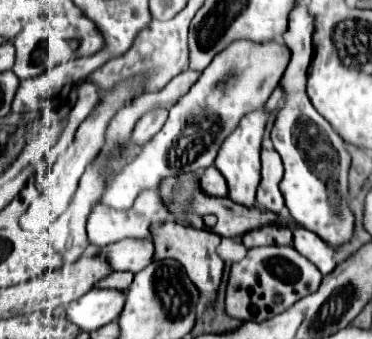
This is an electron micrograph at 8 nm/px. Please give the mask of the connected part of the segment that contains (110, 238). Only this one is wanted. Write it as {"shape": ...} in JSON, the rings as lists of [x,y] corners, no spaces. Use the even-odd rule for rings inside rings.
{"shape":[[[146,191],[138,195],[138,201],[128,211],[114,211],[114,209],[102,209],[102,205],[94,205],[90,217],[88,217],[88,241],[96,247],[116,243],[120,239],[152,239],[152,227],[162,225],[170,219],[168,209],[162,203],[162,197],[158,191]]]}

